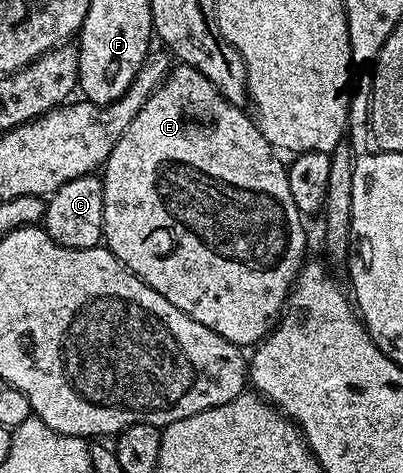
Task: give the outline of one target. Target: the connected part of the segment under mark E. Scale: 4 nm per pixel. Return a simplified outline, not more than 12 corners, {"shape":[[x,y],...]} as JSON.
{"shape":[[177,65],[103,168],[104,246],[242,349],[306,262],[289,172]]}

